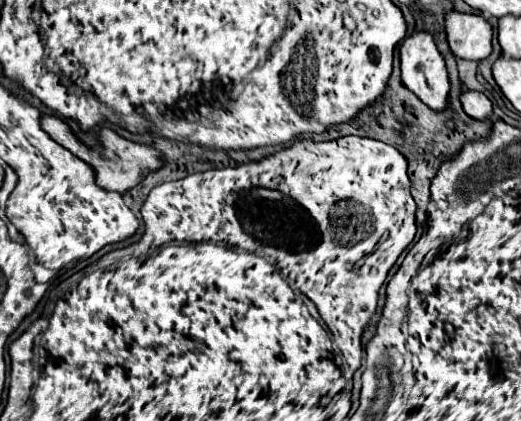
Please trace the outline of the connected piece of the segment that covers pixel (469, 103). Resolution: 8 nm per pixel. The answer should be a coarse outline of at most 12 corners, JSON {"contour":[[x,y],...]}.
{"contour":[[463,90],[459,102],[475,120],[487,120],[493,112],[483,92]]}

